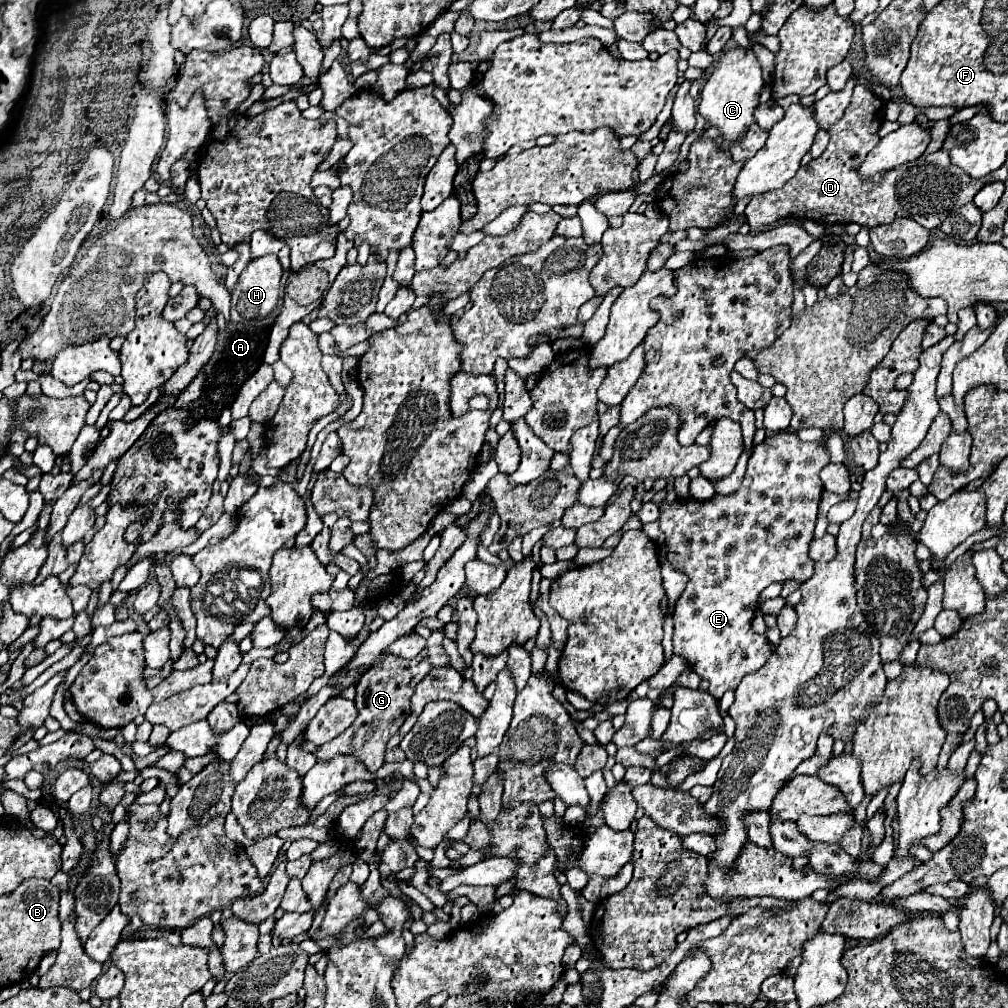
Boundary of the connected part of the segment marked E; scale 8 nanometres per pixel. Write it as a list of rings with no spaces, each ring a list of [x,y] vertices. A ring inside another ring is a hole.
[[[782,432],[782,434],[770,434],[764,438],[762,444],[754,446],[754,452],[748,460],[748,468],[746,468],[746,474],[744,474],[744,480],[742,480],[742,486],[738,492],[730,494],[730,496],[720,496],[720,494],[714,494],[710,500],[706,502],[696,502],[696,500],[690,500],[690,502],[684,502],[684,500],[678,500],[674,504],[668,504],[668,502],[662,502],[662,510],[660,510],[660,530],[666,534],[666,544],[668,544],[668,558],[676,564],[676,568],[684,570],[690,578],[690,582],[686,584],[684,592],[680,594],[680,598],[676,600],[676,606],[674,606],[674,636],[672,636],[672,642],[674,642],[674,654],[676,656],[682,656],[686,660],[686,664],[704,680],[710,682],[710,688],[708,692],[714,696],[714,698],[722,698],[724,692],[728,690],[734,690],[742,676],[748,674],[748,672],[754,672],[758,670],[760,666],[764,666],[764,662],[770,658],[772,654],[772,646],[768,642],[766,636],[762,634],[756,634],[754,628],[752,628],[752,618],[754,618],[754,612],[758,608],[758,596],[760,592],[774,584],[774,582],[780,582],[780,580],[798,580],[798,582],[806,582],[810,576],[812,576],[812,568],[814,568],[814,562],[808,558],[808,544],[812,540],[812,532],[814,532],[814,524],[816,524],[816,512],[818,512],[818,502],[820,502],[820,494],[822,494],[822,480],[820,480],[820,470],[828,464],[828,454],[824,450],[824,446],[820,446],[818,442],[802,442],[798,438],[796,432]]]

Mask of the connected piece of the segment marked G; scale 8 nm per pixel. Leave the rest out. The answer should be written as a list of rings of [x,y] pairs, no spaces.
[[[434,630],[432,636],[426,640],[424,650],[408,660],[395,655],[387,655],[381,662],[374,664],[368,672],[362,674],[362,678],[358,680],[356,686],[356,708],[358,708],[358,718],[348,726],[346,732],[342,732],[340,736],[336,736],[332,742],[326,742],[324,746],[318,746],[318,750],[314,752],[314,756],[318,760],[328,760],[334,758],[338,754],[350,754],[354,758],[358,758],[358,762],[362,762],[370,772],[378,770],[378,766],[384,764],[384,750],[386,750],[386,742],[400,730],[400,726],[404,724],[404,720],[410,714],[410,698],[414,694],[416,684],[430,672],[432,666],[448,666],[448,654],[442,648],[442,632]]]

